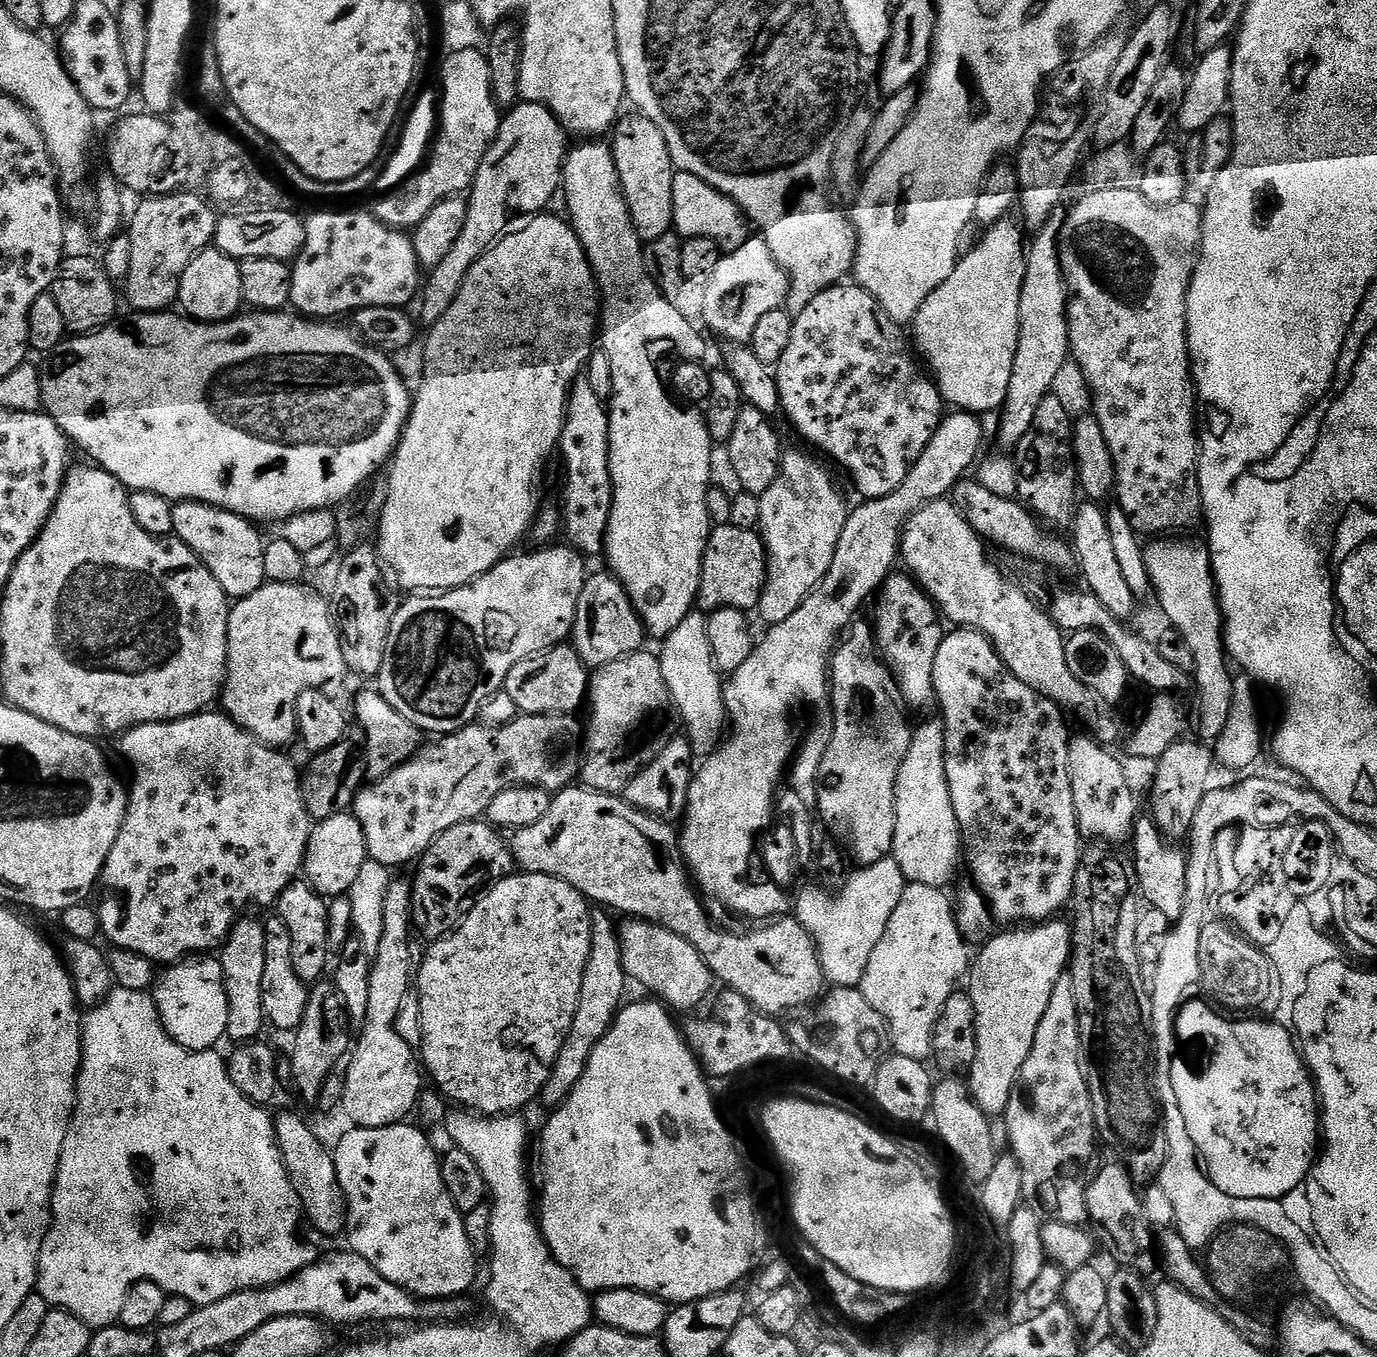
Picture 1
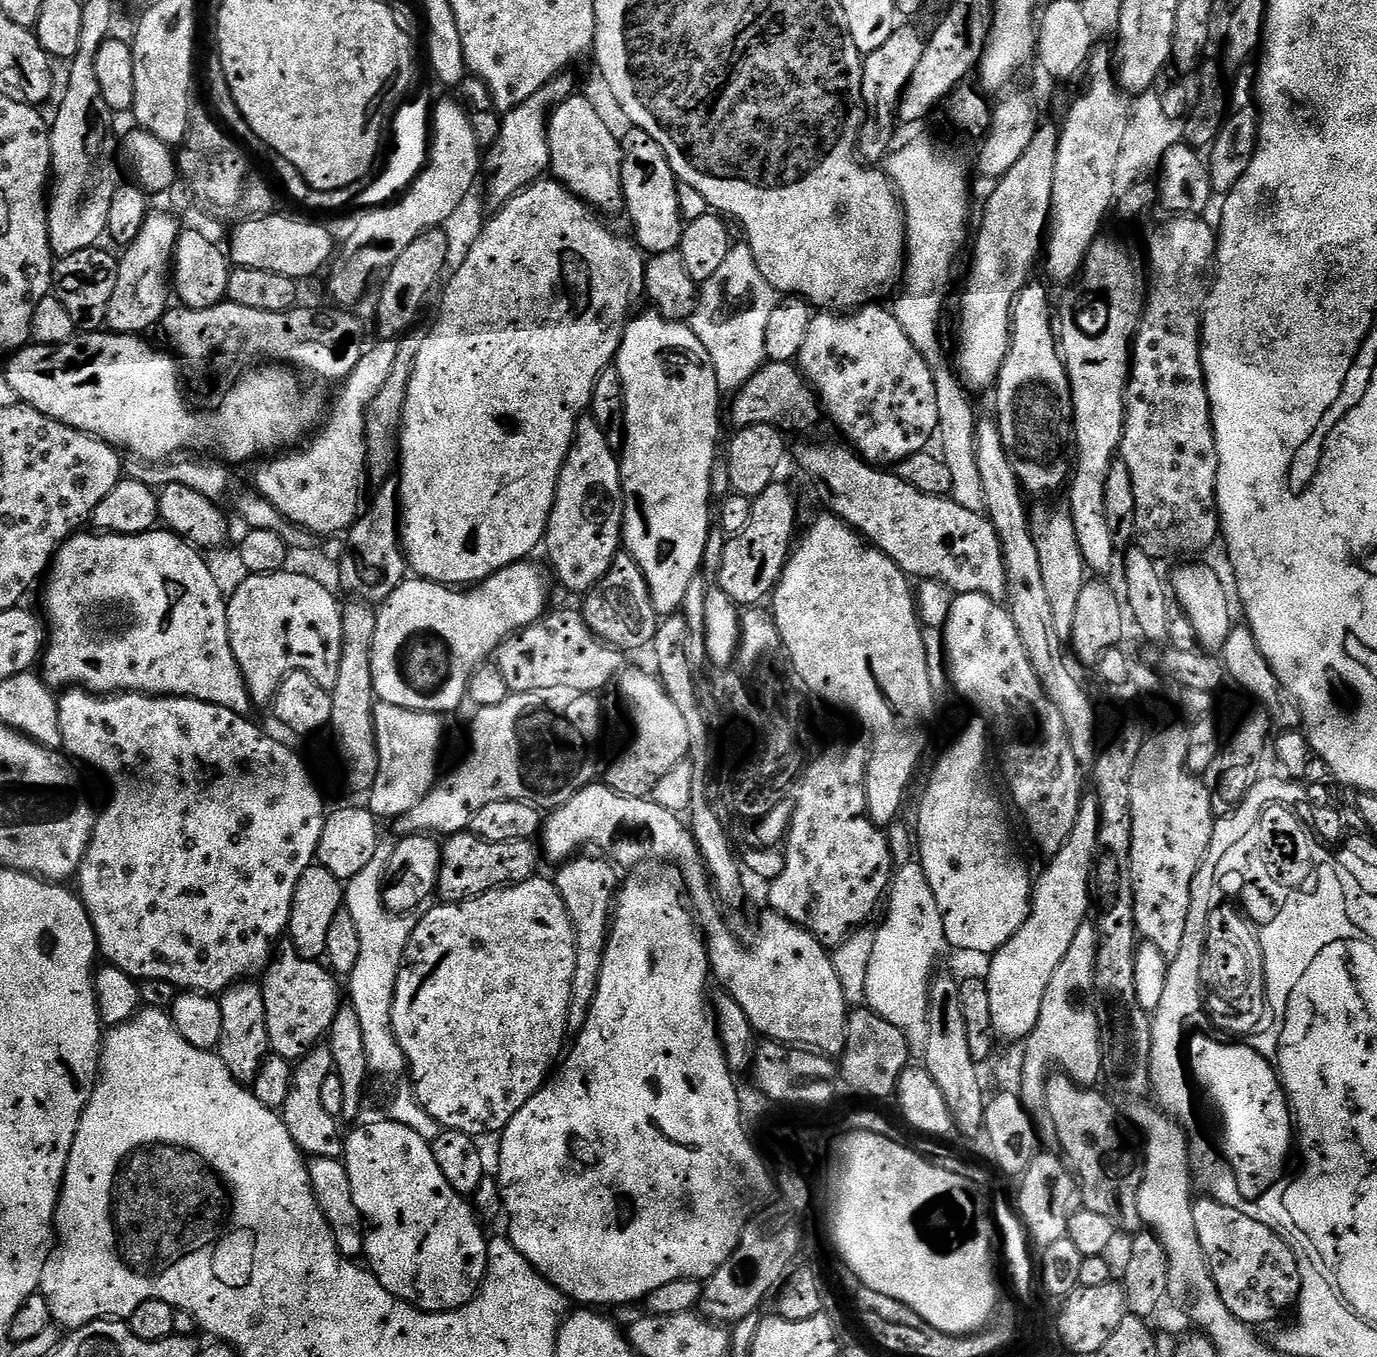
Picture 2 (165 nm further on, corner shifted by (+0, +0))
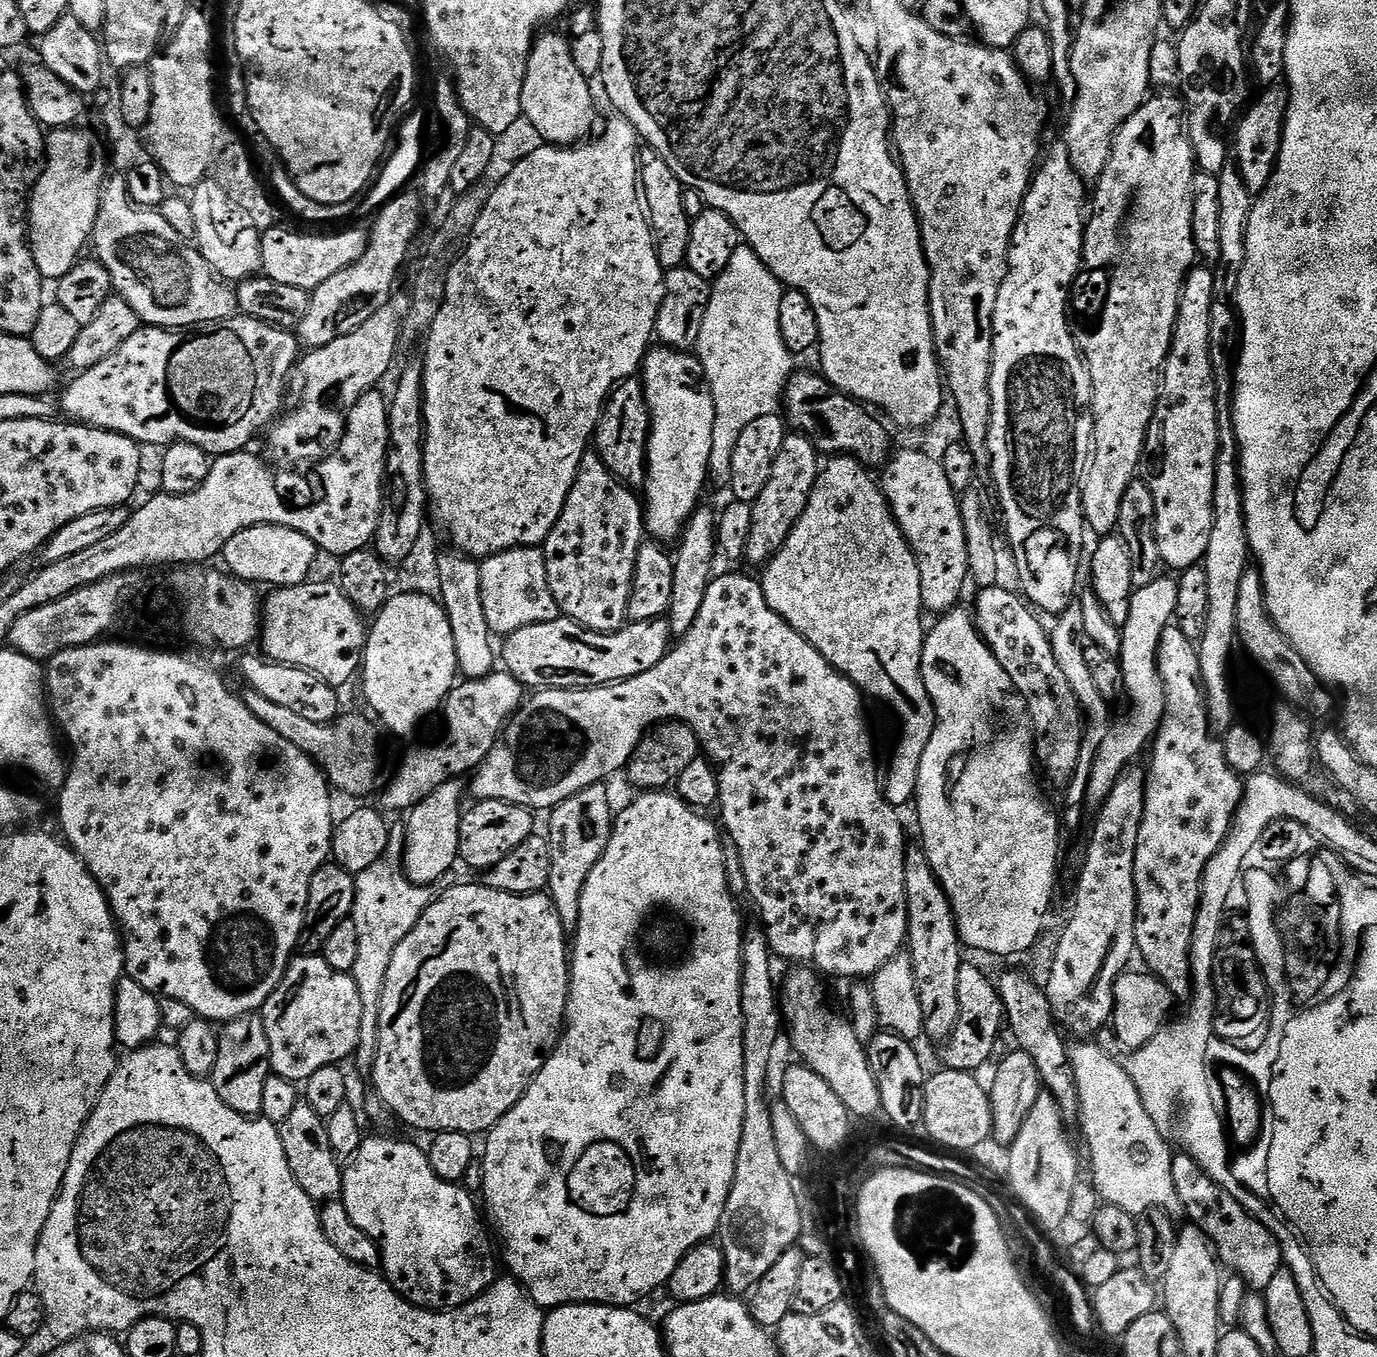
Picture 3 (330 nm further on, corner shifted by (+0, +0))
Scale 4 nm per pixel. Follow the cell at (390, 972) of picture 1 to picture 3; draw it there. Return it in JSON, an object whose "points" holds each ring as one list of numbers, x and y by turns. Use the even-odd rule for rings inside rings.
{"points":[[459,779,448,780,434,794,418,802,407,813,408,824,404,830,404,873,410,882,425,886,436,883,460,860,460,794,462,788]]}

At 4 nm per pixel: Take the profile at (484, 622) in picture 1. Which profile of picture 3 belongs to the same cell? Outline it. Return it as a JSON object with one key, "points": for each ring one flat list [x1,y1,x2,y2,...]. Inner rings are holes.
{"points":[[401,592,385,602,375,613,364,645,362,677,364,676,364,696,368,704,380,715,379,723,389,728,396,736,408,736,432,711,439,709,452,693,458,680,456,651,452,641,452,631,444,605,439,600,420,593]]}

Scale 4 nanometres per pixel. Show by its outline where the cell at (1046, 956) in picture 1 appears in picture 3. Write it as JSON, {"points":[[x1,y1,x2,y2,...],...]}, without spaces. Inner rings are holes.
{"points":[[1168,574,1157,575,1150,586,1135,589,1130,598,1130,614,1122,626,1121,652,1118,655,1120,672,1124,675,1124,688,1128,691,1128,700,1132,705,1124,717,1113,723,1111,730,1098,746,1098,754,1094,758,1094,766,1090,770,1090,782,1086,788,1087,807,1099,810,1110,798,1110,790,1118,782,1124,768,1133,763,1132,760,1144,747,1149,747,1150,741,1156,736,1165,720,1166,681,1162,668,1156,665,1156,655,1160,652,1160,639,1164,636,1168,624,1173,623,1178,606,1177,581]]}

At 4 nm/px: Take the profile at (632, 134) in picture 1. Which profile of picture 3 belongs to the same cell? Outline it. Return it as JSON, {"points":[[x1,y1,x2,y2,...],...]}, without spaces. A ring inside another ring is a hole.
{"points":[[644,150,638,156,640,162,640,186,642,200,646,205,648,223,652,226,652,238,656,241,656,253,663,268,678,268,686,261,686,250,690,246,692,221,688,219,682,206,682,194,685,187,670,170,670,166,651,150]]}

